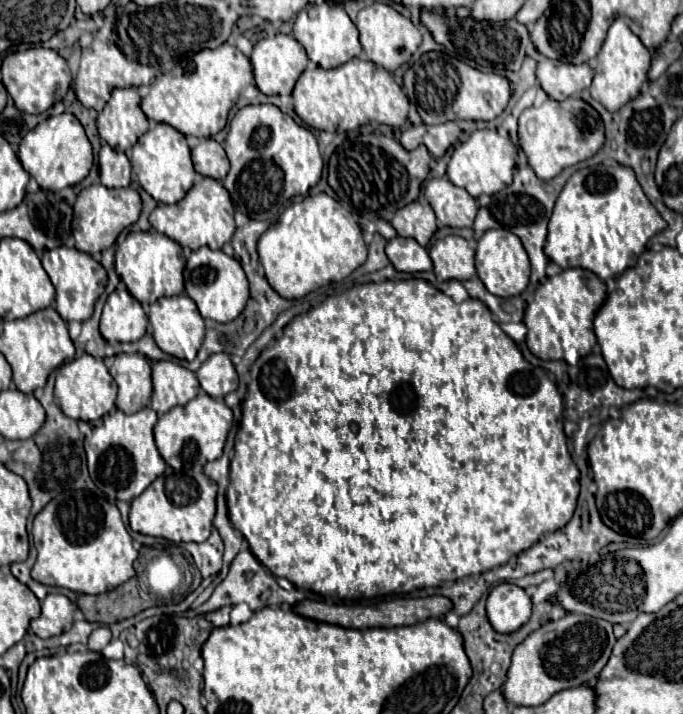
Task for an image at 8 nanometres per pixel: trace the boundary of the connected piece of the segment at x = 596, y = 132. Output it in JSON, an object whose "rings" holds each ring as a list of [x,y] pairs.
{"rings":[[[567,98],[563,102],[547,100],[543,106],[527,108],[519,116],[519,140],[535,174],[541,180],[551,180],[563,168],[591,158],[603,146],[603,120],[583,98]]]}

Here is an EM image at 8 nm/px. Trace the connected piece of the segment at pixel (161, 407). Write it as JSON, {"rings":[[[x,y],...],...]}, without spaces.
{"rings":[[[153,362],[151,408],[161,416],[175,406],[185,406],[201,392],[195,374],[175,362]]]}

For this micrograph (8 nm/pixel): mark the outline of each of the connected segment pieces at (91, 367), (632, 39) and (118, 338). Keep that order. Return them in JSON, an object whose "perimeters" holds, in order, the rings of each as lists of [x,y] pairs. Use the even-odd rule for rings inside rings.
{"perimeters":[[[[85,354],[81,358],[65,362],[59,368],[57,380],[55,380],[55,398],[61,406],[61,410],[65,412],[65,416],[91,422],[91,420],[99,420],[103,414],[107,414],[115,406],[117,386],[113,382],[107,366],[103,364],[103,360],[97,360],[89,354]]],[[[617,18],[611,24],[611,28],[607,32],[607,38],[605,38],[605,42],[603,42],[603,46],[601,46],[597,58],[595,58],[595,64],[593,64],[595,76],[593,76],[593,84],[589,88],[591,96],[595,100],[599,100],[611,112],[619,110],[625,102],[629,102],[631,98],[635,98],[639,94],[641,84],[647,80],[649,64],[651,64],[649,50],[627,28],[627,24],[621,18]]],[[[121,282],[103,306],[101,334],[107,342],[135,342],[145,330],[147,314]]]]}

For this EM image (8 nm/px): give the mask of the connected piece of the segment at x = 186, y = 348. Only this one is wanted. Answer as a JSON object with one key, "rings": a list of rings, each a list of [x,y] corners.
{"rings":[[[187,294],[159,298],[155,304],[151,304],[149,324],[153,326],[153,338],[155,338],[157,346],[165,354],[175,356],[179,360],[187,360],[187,362],[191,362],[197,356],[197,350],[201,348],[203,336],[205,336],[205,322],[203,322],[195,302]]]}

